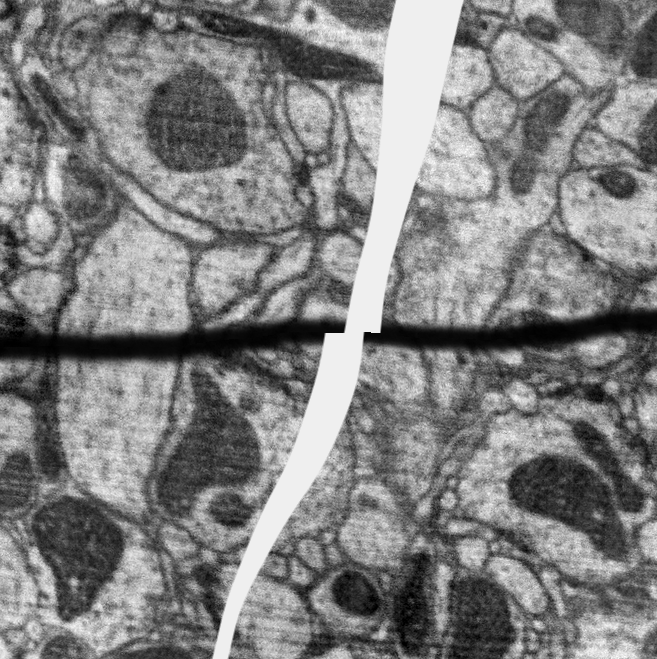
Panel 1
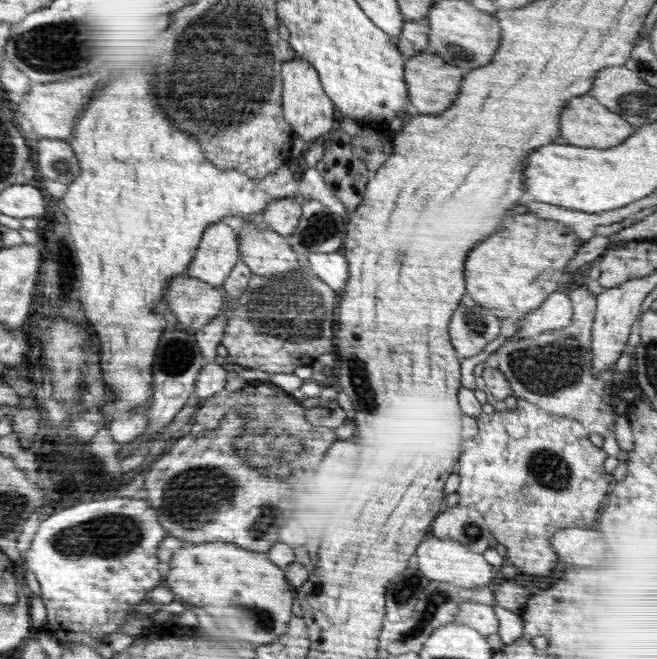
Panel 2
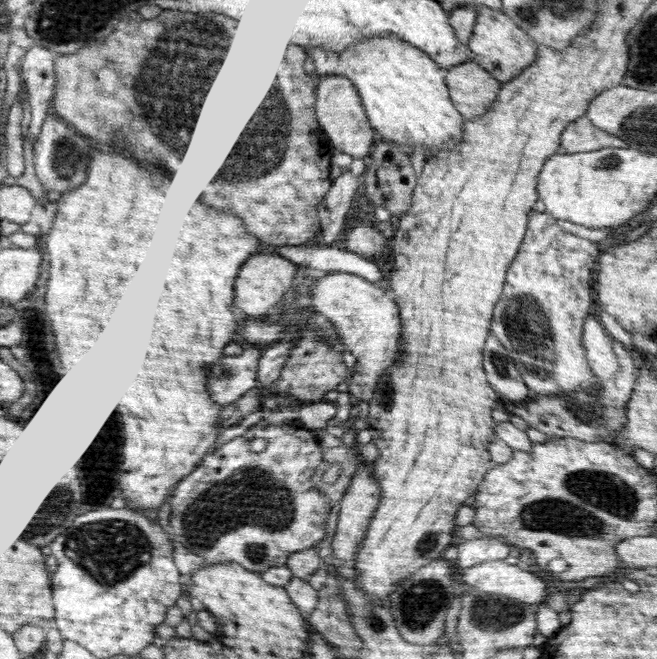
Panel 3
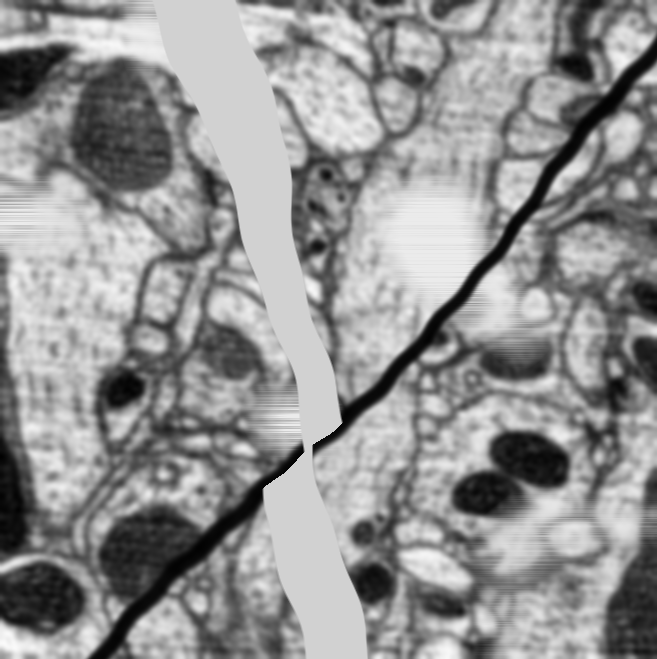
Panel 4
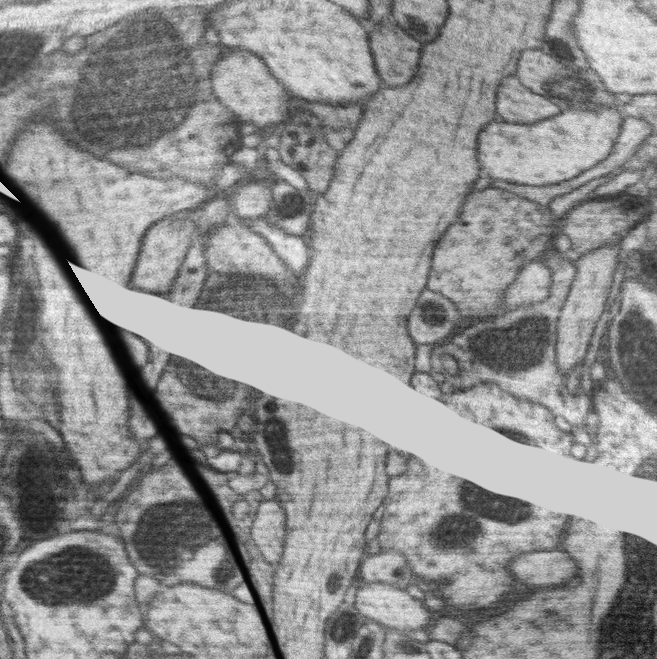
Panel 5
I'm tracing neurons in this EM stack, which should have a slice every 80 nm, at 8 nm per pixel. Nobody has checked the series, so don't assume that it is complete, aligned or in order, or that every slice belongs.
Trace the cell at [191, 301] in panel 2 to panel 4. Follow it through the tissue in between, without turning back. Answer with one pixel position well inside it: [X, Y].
[156, 341]

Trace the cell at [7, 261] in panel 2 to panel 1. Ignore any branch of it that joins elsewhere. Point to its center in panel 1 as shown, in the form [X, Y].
[39, 291]

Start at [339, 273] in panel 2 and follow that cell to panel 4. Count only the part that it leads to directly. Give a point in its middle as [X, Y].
[318, 289]

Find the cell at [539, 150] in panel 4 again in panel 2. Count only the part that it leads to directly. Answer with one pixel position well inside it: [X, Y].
[590, 126]

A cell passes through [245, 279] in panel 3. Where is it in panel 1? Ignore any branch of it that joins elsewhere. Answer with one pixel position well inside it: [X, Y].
[220, 275]

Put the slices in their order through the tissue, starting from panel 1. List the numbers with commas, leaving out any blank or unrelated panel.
1, 3, 4, 5, 2

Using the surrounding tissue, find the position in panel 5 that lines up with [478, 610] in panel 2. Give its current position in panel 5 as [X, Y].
[407, 646]

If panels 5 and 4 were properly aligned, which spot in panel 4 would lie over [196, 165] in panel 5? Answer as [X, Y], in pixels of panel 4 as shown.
[179, 215]

